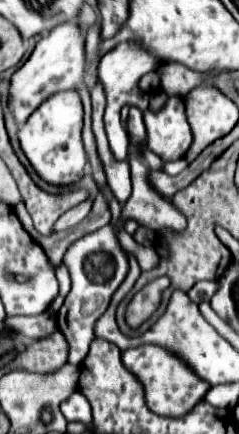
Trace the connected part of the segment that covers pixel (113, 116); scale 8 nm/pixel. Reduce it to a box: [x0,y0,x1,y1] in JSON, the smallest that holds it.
[97,42,159,160]

